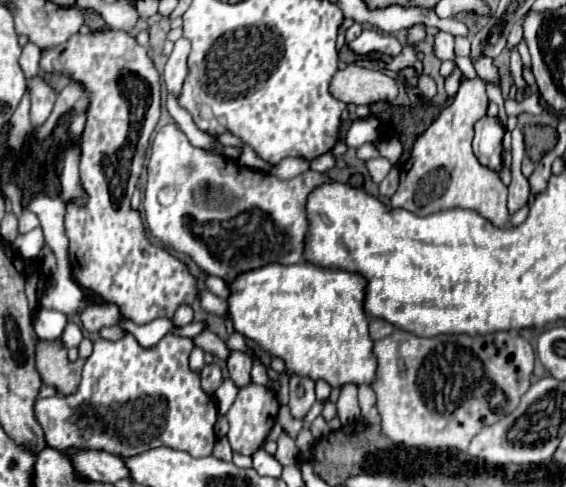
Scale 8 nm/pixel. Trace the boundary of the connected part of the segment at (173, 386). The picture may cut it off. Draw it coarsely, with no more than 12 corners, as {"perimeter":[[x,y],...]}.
{"perimeter":[[192,338],[96,340],[78,392],[34,402],[46,444],[210,456]]}

